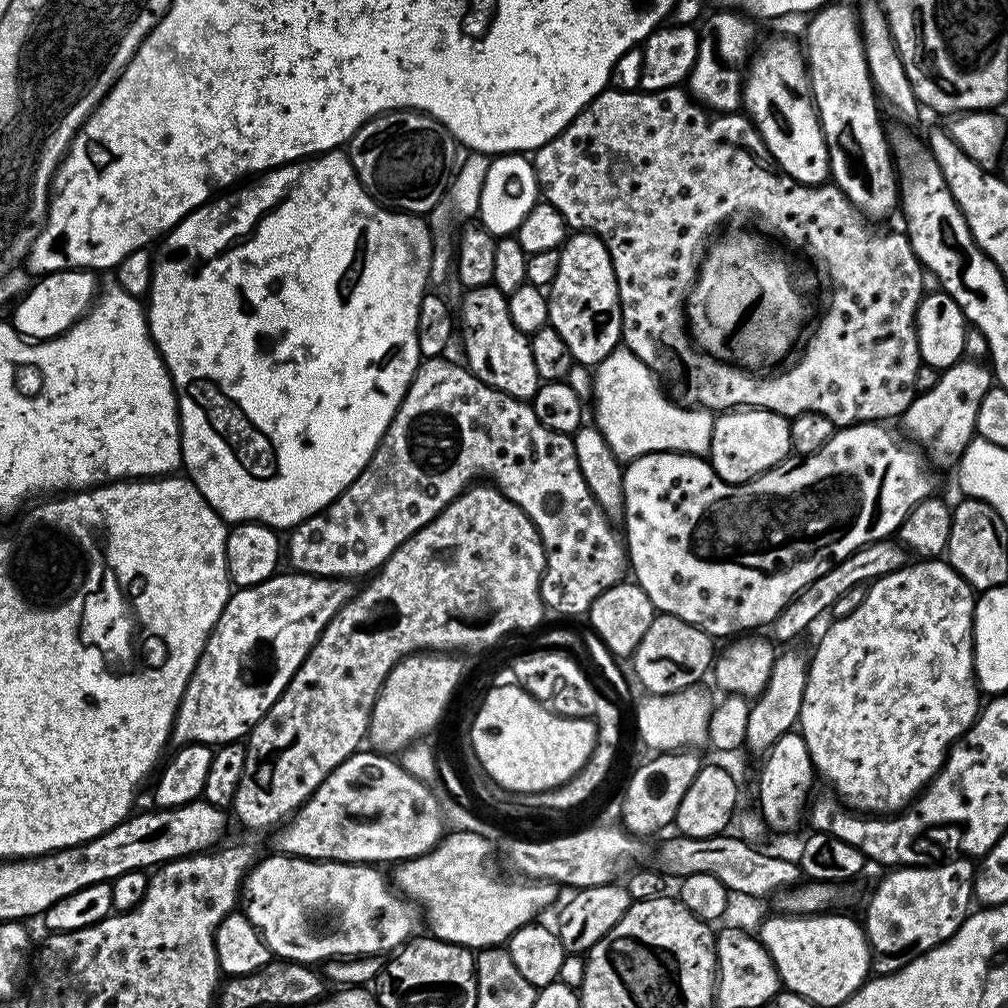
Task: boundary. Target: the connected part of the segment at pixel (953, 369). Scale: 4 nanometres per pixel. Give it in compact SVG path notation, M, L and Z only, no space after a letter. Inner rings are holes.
M961 358L945 367L939 376L940 381L925 392L923 389L912 401L912 405L904 411L902 423L905 430L913 436L911 439L921 440L934 455L956 458L976 436L978 406L987 392L994 387L992 369L987 363Z

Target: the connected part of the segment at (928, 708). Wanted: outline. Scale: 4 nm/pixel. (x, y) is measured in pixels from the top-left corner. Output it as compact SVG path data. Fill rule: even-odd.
M924 558L913 564L908 562L894 572L873 579L864 600L851 613L840 619L833 619L824 637L816 644L816 653L810 656L805 690L802 694L798 731L803 736L812 767L832 783L831 791L847 807L860 814L896 814L911 805L914 797L938 775L944 766L950 747L975 722L982 709L982 693L976 679L974 641L972 639L972 617L976 614L976 596L972 588L960 577L961 573L951 563L940 558Z

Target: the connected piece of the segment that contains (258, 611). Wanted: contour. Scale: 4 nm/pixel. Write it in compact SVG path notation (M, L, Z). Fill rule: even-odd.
M281 571L268 580L258 582L249 588L236 588L229 595L226 606L222 610L214 630L208 636L206 646L194 666L190 682L182 694L182 702L178 706L176 717L172 723L170 740L173 745L207 744L219 746L234 744L247 738L259 720L287 691L288 684L298 669L306 662L312 648L319 643L329 622L337 619L349 601L353 599L353 581L351 579L307 576L305 572L287 571ZM268 643L270 643L271 650L271 665L268 668L268 676L263 676L259 668L256 667L256 658L253 654L260 644Z

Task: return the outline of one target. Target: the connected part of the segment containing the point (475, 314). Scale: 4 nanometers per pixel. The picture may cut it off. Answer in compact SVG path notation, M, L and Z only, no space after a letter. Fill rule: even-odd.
M495 286L469 288L458 308L458 320L464 323L464 356L466 367L483 384L519 400L531 401L542 383L534 366L534 354L529 337L514 326L508 309L508 297Z

